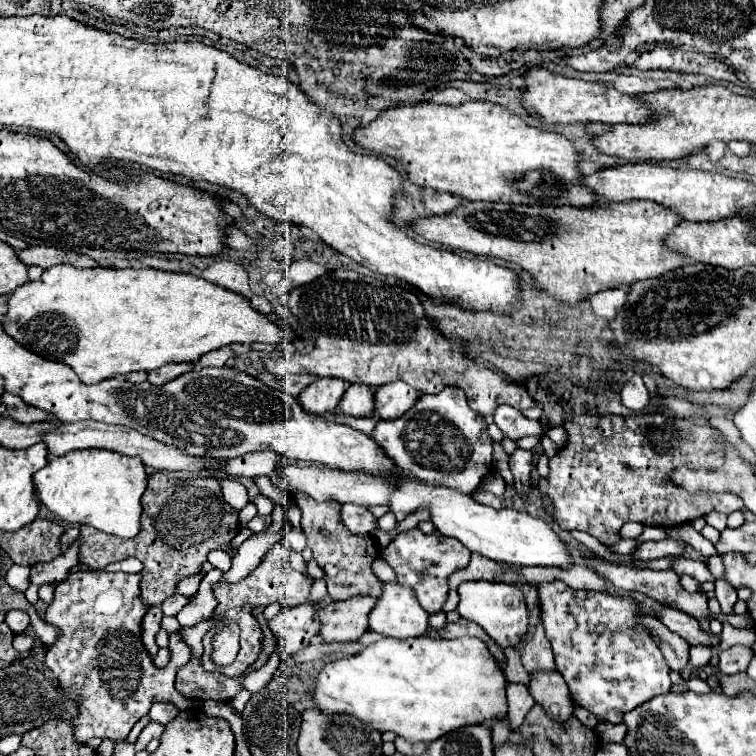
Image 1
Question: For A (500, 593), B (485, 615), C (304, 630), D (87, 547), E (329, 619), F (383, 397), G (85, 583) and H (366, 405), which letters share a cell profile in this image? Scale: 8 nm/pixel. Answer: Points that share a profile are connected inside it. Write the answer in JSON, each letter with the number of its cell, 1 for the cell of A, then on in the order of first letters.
{"A":1,"B":1,"C":2,"D":3,"E":4,"F":5,"G":6,"H":7}

